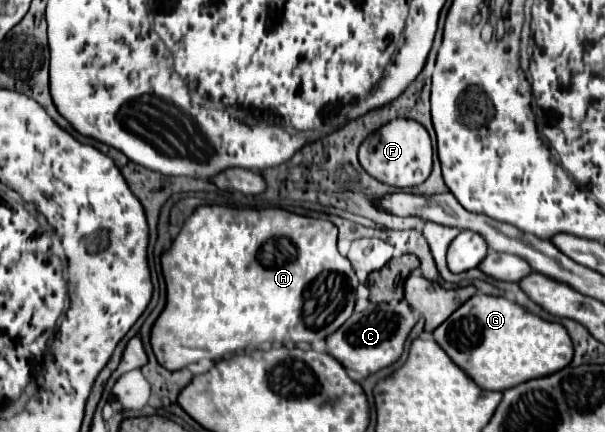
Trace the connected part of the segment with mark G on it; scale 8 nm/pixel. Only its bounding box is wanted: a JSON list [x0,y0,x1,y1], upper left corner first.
[434,294,572,392]

